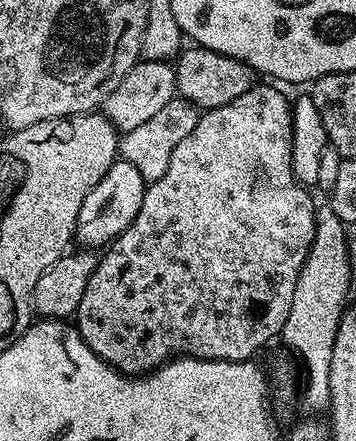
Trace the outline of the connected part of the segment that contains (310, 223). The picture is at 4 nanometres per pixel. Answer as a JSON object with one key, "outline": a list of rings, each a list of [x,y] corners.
{"outline":[[[253,85],[246,93],[242,93],[242,97],[234,97],[230,105],[209,107],[201,114],[194,129],[190,129],[190,134],[179,143],[178,149],[170,153],[170,165],[166,173],[162,173],[158,181],[147,184],[142,197],[142,209],[138,209],[138,217],[134,217],[132,224],[119,237],[113,239],[107,250],[99,256],[94,273],[86,285],[86,293],[82,293],[82,301],[74,316],[74,326],[86,341],[86,345],[90,345],[93,355],[102,357],[102,361],[116,368],[121,375],[144,377],[177,357],[246,363],[256,357],[252,355],[258,354],[272,338],[276,339],[281,334],[290,314],[295,285],[298,284],[303,263],[307,259],[311,242],[314,241],[318,208],[312,204],[313,192],[302,186],[294,177],[292,155],[248,155],[248,149],[244,151],[244,127],[248,127],[250,121],[248,101],[290,101],[289,96],[279,86],[268,86],[272,87]]]}

